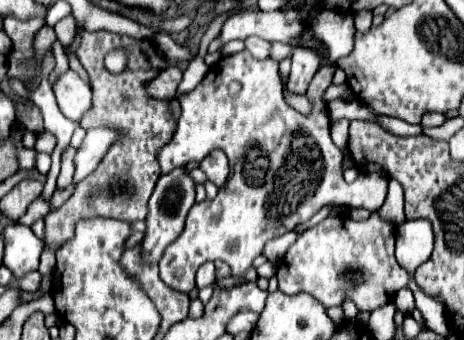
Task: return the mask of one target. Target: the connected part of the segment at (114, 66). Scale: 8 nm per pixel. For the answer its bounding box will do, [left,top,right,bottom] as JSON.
[106,48,127,72]

